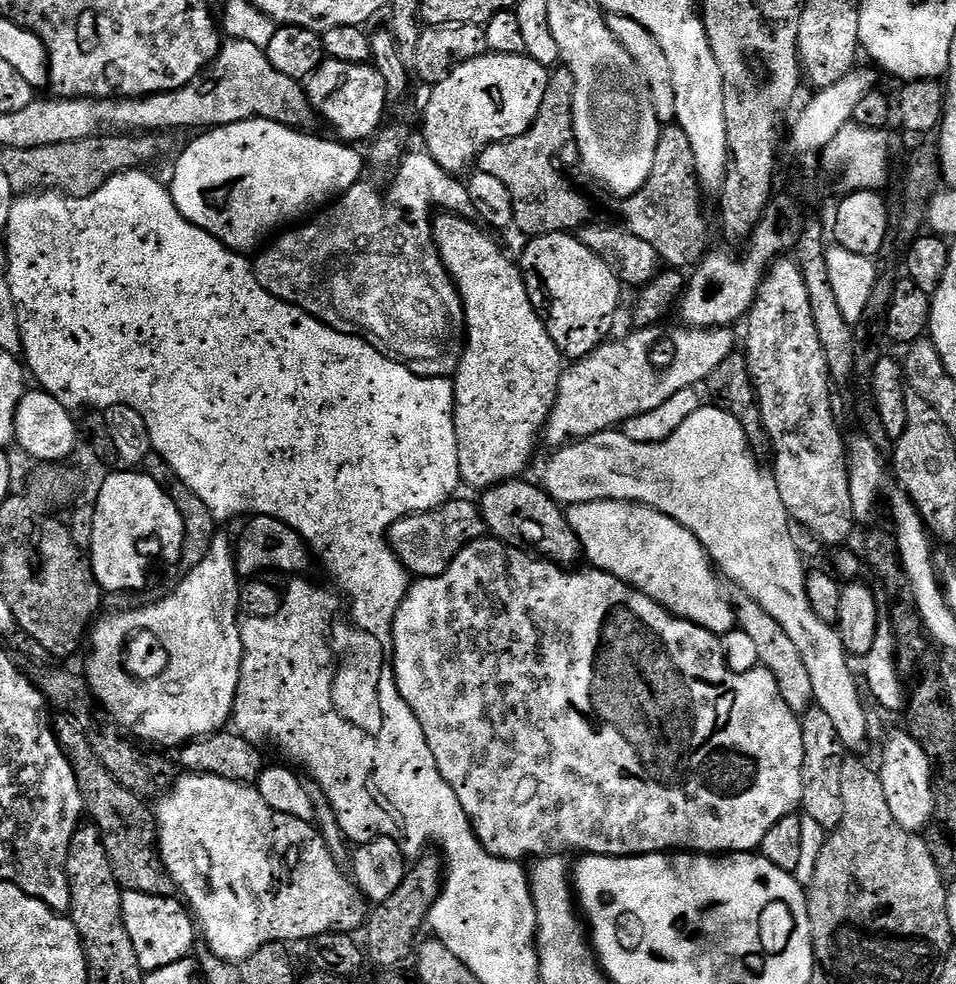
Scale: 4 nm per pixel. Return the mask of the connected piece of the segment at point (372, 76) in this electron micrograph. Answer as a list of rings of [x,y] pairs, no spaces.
[[[325,59],[320,68],[308,77],[306,91],[313,113],[319,119],[321,116],[337,132],[333,133],[341,141],[371,141],[385,123],[384,108],[389,107],[388,87],[382,74],[371,63],[355,64]]]

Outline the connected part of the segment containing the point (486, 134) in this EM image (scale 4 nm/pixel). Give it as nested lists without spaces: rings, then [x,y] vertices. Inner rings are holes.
[[[489,54],[462,62],[450,70],[446,78],[431,85],[429,92],[432,93],[424,108],[423,147],[442,170],[453,174],[467,173],[479,161],[484,149],[521,136],[536,121],[549,75],[549,69],[526,54]]]

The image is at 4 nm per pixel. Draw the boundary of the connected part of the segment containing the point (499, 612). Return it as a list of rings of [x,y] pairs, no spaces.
[[[481,538],[470,542],[450,562],[450,566],[441,576],[422,576],[413,579],[408,586],[407,594],[402,598],[402,606],[398,606],[398,614],[394,614],[392,627],[392,669],[396,675],[396,685],[402,698],[414,710],[422,730],[426,734],[426,742],[430,746],[430,754],[434,754],[434,762],[438,762],[438,770],[442,778],[446,778],[448,785],[454,790],[458,802],[462,806],[468,819],[472,821],[476,836],[480,843],[495,856],[502,856],[507,860],[523,861],[524,856],[539,857],[549,850],[556,850],[559,844],[566,844],[570,848],[584,848],[585,853],[597,856],[635,856],[650,852],[667,853],[669,850],[687,850],[693,854],[731,854],[734,852],[756,852],[762,838],[766,838],[766,830],[774,826],[784,816],[791,816],[802,804],[802,762],[804,761],[804,747],[802,746],[802,726],[800,716],[790,710],[778,690],[778,682],[770,670],[762,666],[751,668],[749,672],[735,672],[728,668],[724,660],[724,645],[721,637],[710,630],[684,620],[668,612],[657,600],[652,600],[642,594],[637,588],[632,588],[626,582],[614,578],[609,572],[587,570],[565,570],[561,565],[543,556],[537,556],[531,551],[514,544],[505,544],[495,538]]]

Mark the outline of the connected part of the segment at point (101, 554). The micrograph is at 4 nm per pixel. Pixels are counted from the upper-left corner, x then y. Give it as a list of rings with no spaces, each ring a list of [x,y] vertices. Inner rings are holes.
[[[120,470],[124,472],[112,472],[100,484],[100,493],[94,500],[95,512],[93,514],[93,546],[90,551],[90,563],[92,573],[96,575],[96,580],[100,583],[101,589],[108,592],[136,592],[139,588],[144,588],[148,584],[148,571],[152,568],[152,556],[161,556],[164,560],[179,561],[182,554],[182,542],[184,541],[184,527],[182,526],[182,514],[178,514],[178,506],[174,506],[172,495],[162,487],[154,478],[150,478],[143,470]]]

